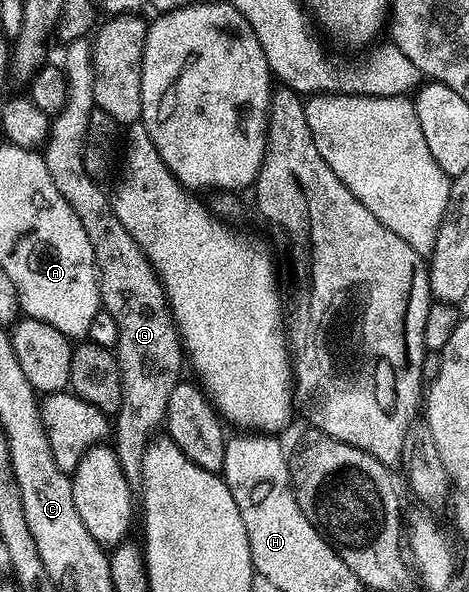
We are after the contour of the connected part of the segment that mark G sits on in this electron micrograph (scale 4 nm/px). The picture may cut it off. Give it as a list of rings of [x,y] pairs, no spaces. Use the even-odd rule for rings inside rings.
[[[82,38],[64,45],[63,51],[67,100],[59,114],[52,117],[49,136],[43,145],[43,155],[47,162],[47,174],[51,174],[51,182],[55,182],[55,190],[67,198],[67,206],[75,210],[79,222],[83,222],[83,230],[87,230],[87,238],[91,241],[97,263],[101,306],[104,312],[115,318],[115,326],[119,326],[115,355],[123,378],[123,402],[115,413],[111,447],[117,453],[119,466],[123,466],[123,474],[130,488],[137,490],[143,478],[144,458],[165,423],[171,390],[182,383],[181,363],[186,353],[183,351],[183,337],[177,321],[169,311],[165,287],[154,271],[153,264],[135,242],[135,238],[127,234],[127,226],[119,222],[110,193],[106,189],[104,192],[101,189],[104,187],[93,180],[91,174],[87,174],[87,166],[83,166],[87,118],[91,118],[95,107],[93,45],[88,39]]]

